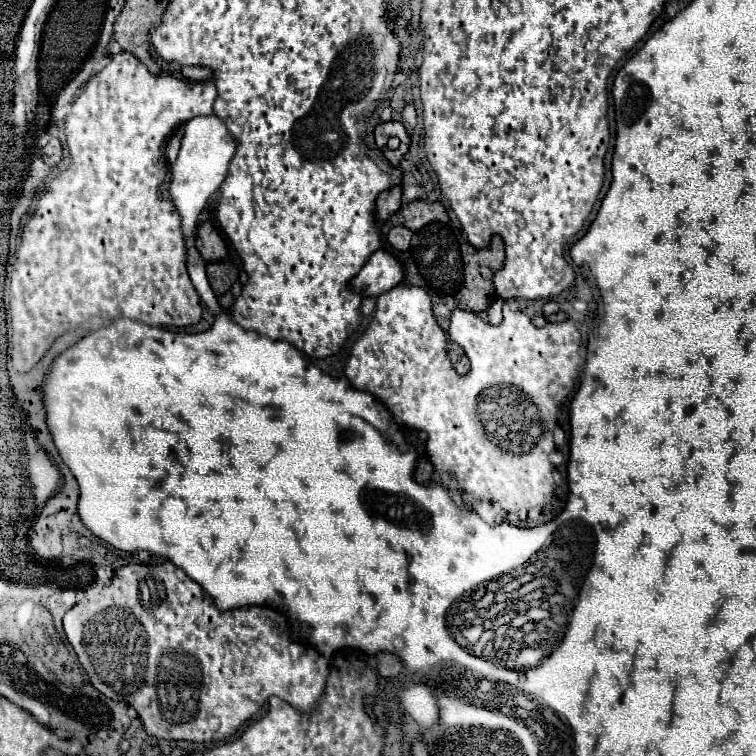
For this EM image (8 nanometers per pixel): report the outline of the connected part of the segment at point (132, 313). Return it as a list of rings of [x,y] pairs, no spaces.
[[[121,53],[121,55],[111,55],[109,65],[103,71],[99,71],[99,75],[87,83],[85,93],[75,99],[73,111],[65,121],[71,165],[65,171],[61,171],[59,177],[49,181],[49,191],[39,197],[39,207],[23,229],[23,241],[17,249],[17,257],[15,257],[13,271],[11,271],[11,283],[9,283],[9,287],[11,287],[11,301],[9,301],[11,329],[13,329],[13,355],[11,357],[13,357],[15,367],[35,365],[35,361],[39,361],[39,357],[43,357],[47,353],[47,349],[51,347],[51,343],[57,337],[61,337],[65,331],[71,331],[71,329],[77,329],[83,325],[91,327],[93,319],[99,319],[101,323],[109,323],[119,317],[129,317],[129,319],[137,319],[141,323],[155,325],[155,327],[185,327],[185,325],[193,325],[193,323],[201,321],[203,315],[201,297],[197,295],[197,291],[187,275],[187,267],[185,267],[185,241],[183,241],[183,233],[181,233],[181,219],[179,219],[175,205],[171,205],[171,201],[165,201],[159,191],[163,179],[166,178],[169,171],[169,163],[163,157],[160,148],[163,141],[169,135],[173,135],[173,131],[179,127],[179,123],[187,123],[189,119],[193,119],[197,115],[211,115],[215,97],[217,97],[217,88],[213,81],[187,83],[187,81],[177,79],[169,73],[153,75],[133,53]]]

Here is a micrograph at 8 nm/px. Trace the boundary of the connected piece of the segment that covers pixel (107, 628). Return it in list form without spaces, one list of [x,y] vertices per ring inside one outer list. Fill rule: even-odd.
[[[165,561],[161,565],[127,565],[127,567],[121,567],[115,571],[109,585],[99,585],[99,583],[89,585],[87,589],[83,589],[79,593],[75,607],[65,613],[63,629],[65,629],[65,635],[83,665],[83,669],[87,671],[93,687],[97,691],[101,691],[103,695],[107,695],[109,699],[125,701],[127,705],[135,707],[139,713],[139,719],[145,725],[145,731],[159,739],[173,739],[173,741],[183,739],[183,741],[193,741],[193,743],[221,741],[225,737],[231,737],[247,719],[251,719],[271,695],[281,697],[295,709],[309,711],[317,705],[319,697],[323,695],[323,687],[325,687],[325,681],[329,675],[329,659],[325,659],[321,653],[317,653],[311,645],[301,645],[301,643],[291,641],[287,629],[283,627],[283,617],[277,611],[273,611],[269,607],[257,607],[257,605],[249,605],[249,607],[241,607],[241,609],[233,609],[233,611],[219,611],[215,607],[215,603],[203,593],[203,589],[195,581],[191,581],[185,575],[185,571],[175,567],[171,561]]]

